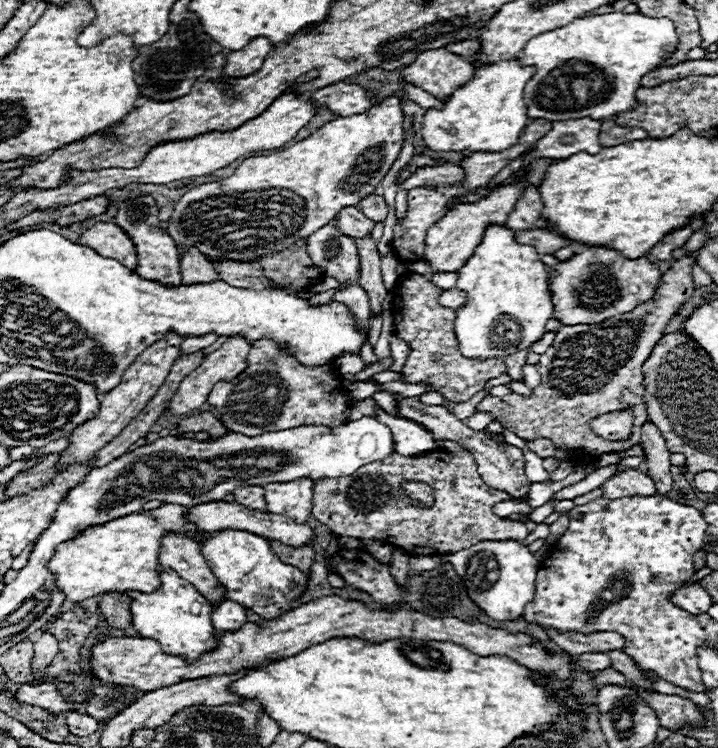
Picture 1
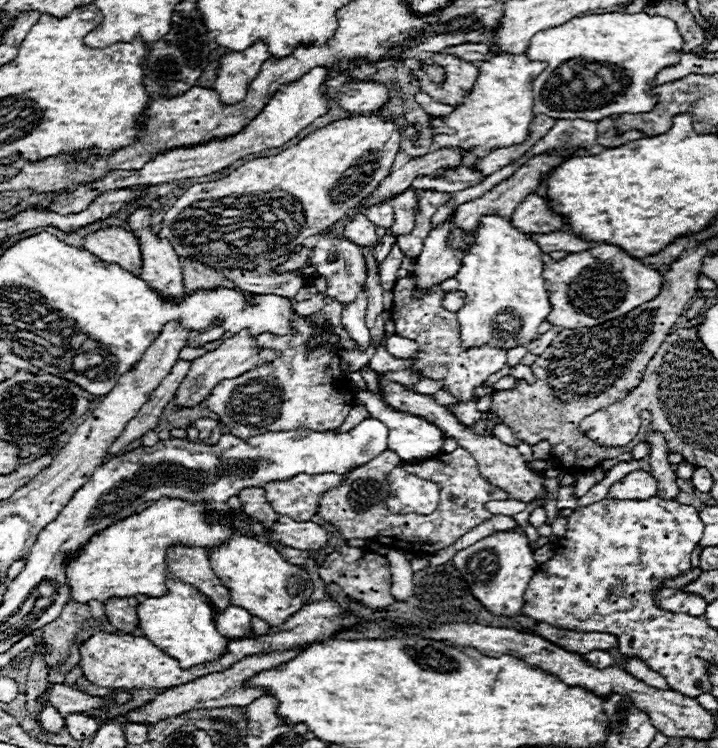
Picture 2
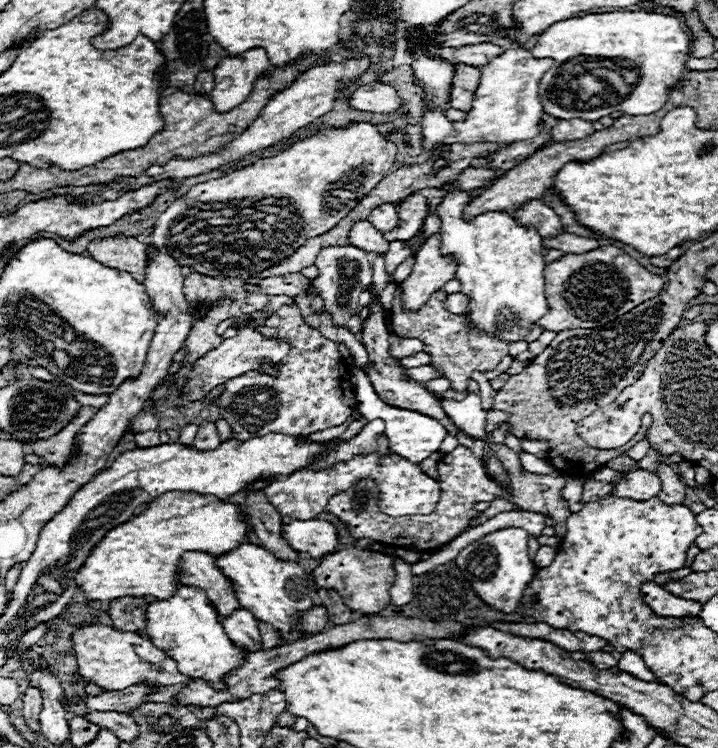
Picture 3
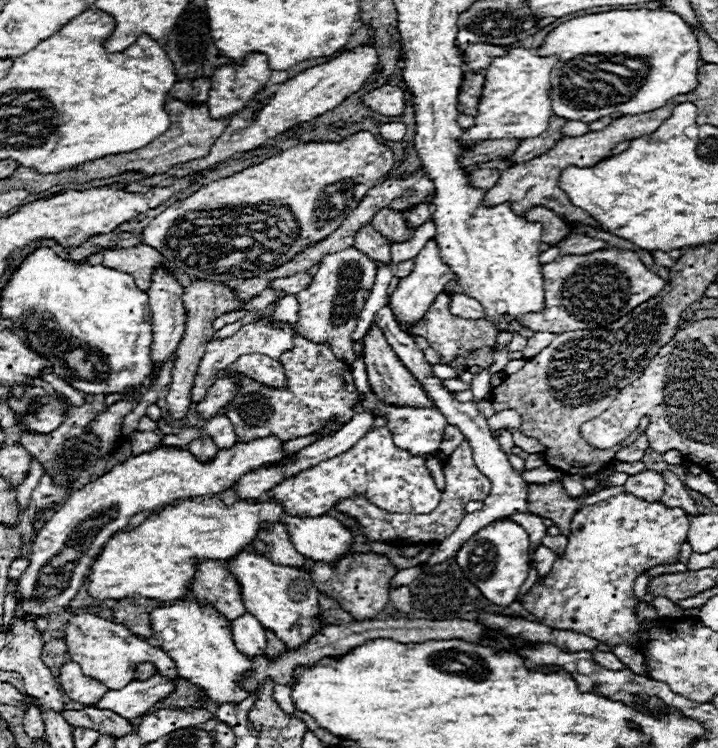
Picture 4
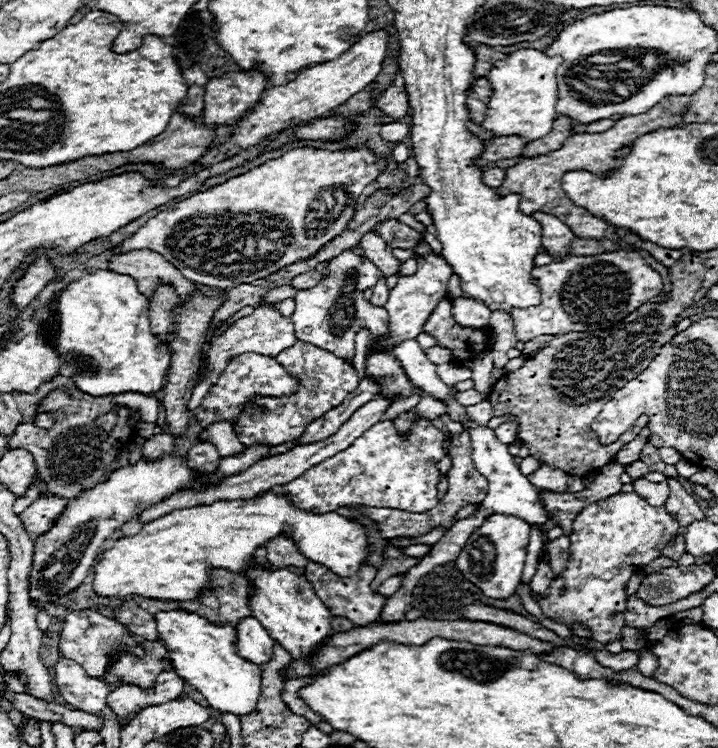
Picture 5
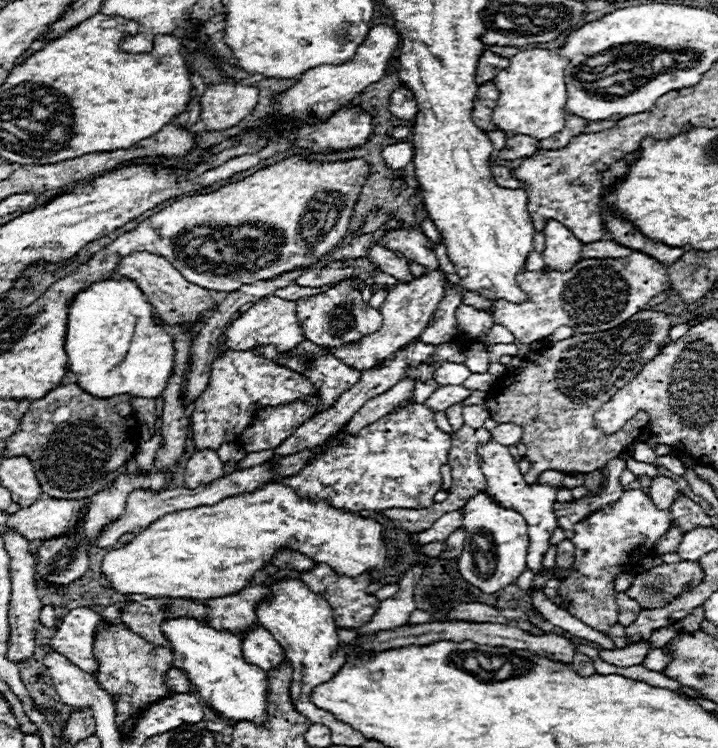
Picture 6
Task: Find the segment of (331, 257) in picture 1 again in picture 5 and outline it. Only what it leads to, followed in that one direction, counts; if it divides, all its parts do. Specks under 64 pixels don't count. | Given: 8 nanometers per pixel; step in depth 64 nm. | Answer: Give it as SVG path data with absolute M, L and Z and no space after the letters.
M350 250L332 258L326 266L332 274L324 278L318 286L310 290L300 290L296 294L296 310L292 314L295 334L298 340L318 344L330 352L352 352L354 338L360 328L368 328L374 336L384 336L388 332L388 312L384 308L374 308L366 298L364 290L374 286L382 272L364 256Z

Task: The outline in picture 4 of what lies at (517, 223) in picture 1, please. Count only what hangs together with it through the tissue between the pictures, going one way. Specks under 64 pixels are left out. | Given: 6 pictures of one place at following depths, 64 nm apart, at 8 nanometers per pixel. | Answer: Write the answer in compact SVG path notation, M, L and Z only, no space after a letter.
M534 206L530 208L524 216L530 218L530 222L540 222L544 232L542 232L542 242L548 244L548 246L556 246L558 242L562 242L564 238L568 238L572 232L570 232L570 226L560 220L552 210L544 208L544 206Z

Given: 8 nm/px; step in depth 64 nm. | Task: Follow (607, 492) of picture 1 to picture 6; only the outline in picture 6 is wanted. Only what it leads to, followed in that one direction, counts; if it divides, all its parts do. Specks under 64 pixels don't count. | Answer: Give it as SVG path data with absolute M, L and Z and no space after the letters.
M658 476L658 478L652 480L650 496L652 496L652 502L654 502L656 508L670 510L670 506L680 496L680 486L678 486L678 482L674 482L674 480L666 478L666 476Z

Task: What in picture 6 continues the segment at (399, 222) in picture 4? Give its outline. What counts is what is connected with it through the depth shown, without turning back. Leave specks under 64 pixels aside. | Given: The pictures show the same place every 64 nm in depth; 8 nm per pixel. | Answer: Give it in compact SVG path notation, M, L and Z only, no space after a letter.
M392 230L386 234L390 250L402 252L408 260L428 268L438 270L438 260L432 250L432 242L420 230Z

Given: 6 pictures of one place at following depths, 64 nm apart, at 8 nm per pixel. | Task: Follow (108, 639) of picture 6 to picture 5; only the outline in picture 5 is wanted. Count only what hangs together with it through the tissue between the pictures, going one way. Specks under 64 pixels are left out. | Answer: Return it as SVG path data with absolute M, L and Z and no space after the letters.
M140 642L140 644L142 644L142 650L144 650L144 656L138 658L138 656L132 656L132 654L124 652L124 654L118 654L118 658L108 666L102 680L104 680L104 684L110 686L110 690L116 690L122 684L132 684L132 686L138 686L142 690L152 690L154 684L156 684L158 674L170 668L172 662L170 662L168 650L166 650L166 646L162 642L150 642L150 644Z

